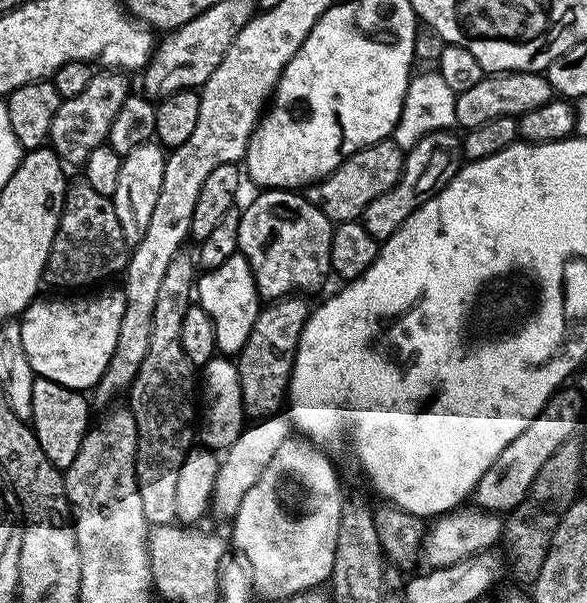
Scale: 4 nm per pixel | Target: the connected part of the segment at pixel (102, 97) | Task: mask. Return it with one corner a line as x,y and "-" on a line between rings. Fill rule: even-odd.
101,69
91,77
87,89
70,99
62,99
55,113
55,121
51,121
51,129
47,140
48,146
66,165
84,165
87,157
91,157
91,149
99,149
108,140
111,133
111,121
127,101
131,87
126,76
117,69

